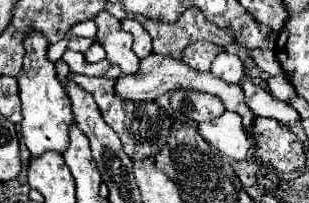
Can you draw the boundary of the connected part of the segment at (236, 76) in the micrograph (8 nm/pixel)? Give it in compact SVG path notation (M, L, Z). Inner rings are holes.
M220 52L218 58L214 58L210 72L212 72L212 76L218 76L230 84L238 84L242 80L242 76L246 74L242 60L228 52Z

